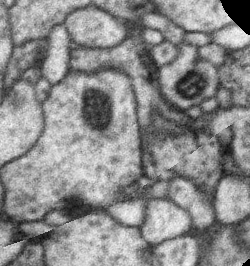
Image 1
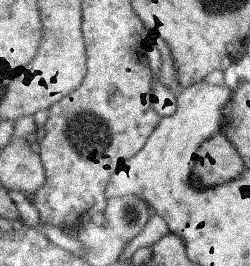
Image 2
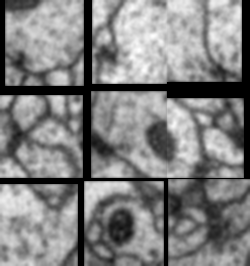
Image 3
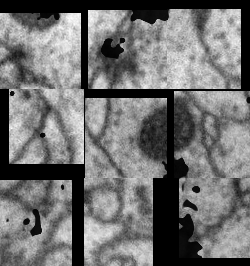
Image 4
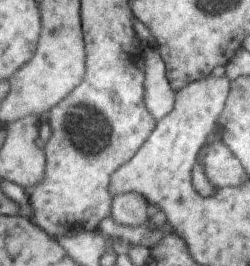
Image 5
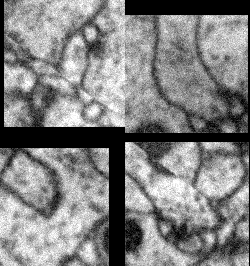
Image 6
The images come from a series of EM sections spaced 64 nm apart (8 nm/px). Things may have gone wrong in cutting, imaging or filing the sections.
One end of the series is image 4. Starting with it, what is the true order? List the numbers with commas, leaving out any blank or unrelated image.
4, 5, 2, 6, 3, 1

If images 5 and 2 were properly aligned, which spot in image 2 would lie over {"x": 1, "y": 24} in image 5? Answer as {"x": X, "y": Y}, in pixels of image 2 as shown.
{"x": 1, "y": 24}

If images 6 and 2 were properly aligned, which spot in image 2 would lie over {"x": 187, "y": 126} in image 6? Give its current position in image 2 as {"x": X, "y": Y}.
{"x": 50, "y": 118}

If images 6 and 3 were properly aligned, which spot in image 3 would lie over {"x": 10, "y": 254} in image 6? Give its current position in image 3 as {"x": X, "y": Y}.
{"x": 13, "y": 239}

